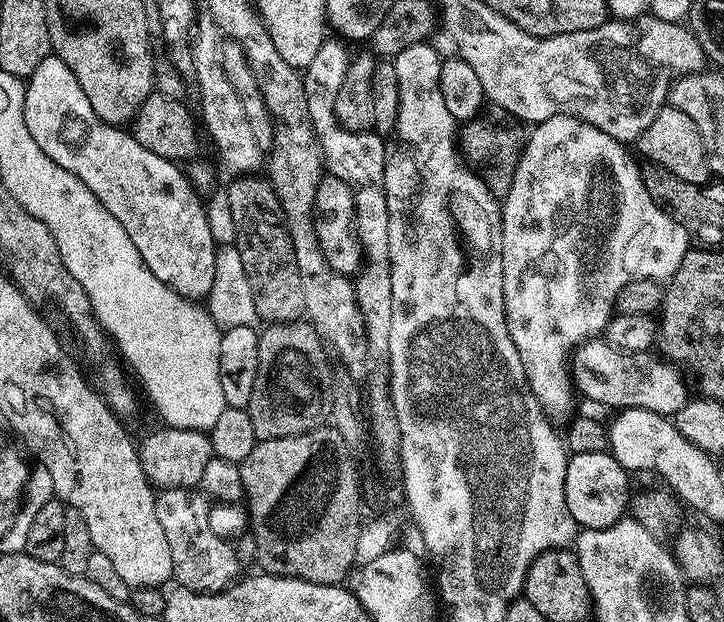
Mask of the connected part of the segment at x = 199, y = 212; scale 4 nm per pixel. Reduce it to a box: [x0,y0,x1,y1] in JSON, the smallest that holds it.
[24,54,218,301]

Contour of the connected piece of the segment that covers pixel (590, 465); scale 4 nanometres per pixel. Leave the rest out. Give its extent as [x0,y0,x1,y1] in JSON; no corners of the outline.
[566,451,630,529]

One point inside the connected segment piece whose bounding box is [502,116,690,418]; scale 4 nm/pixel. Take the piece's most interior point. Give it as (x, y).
(579, 225)

